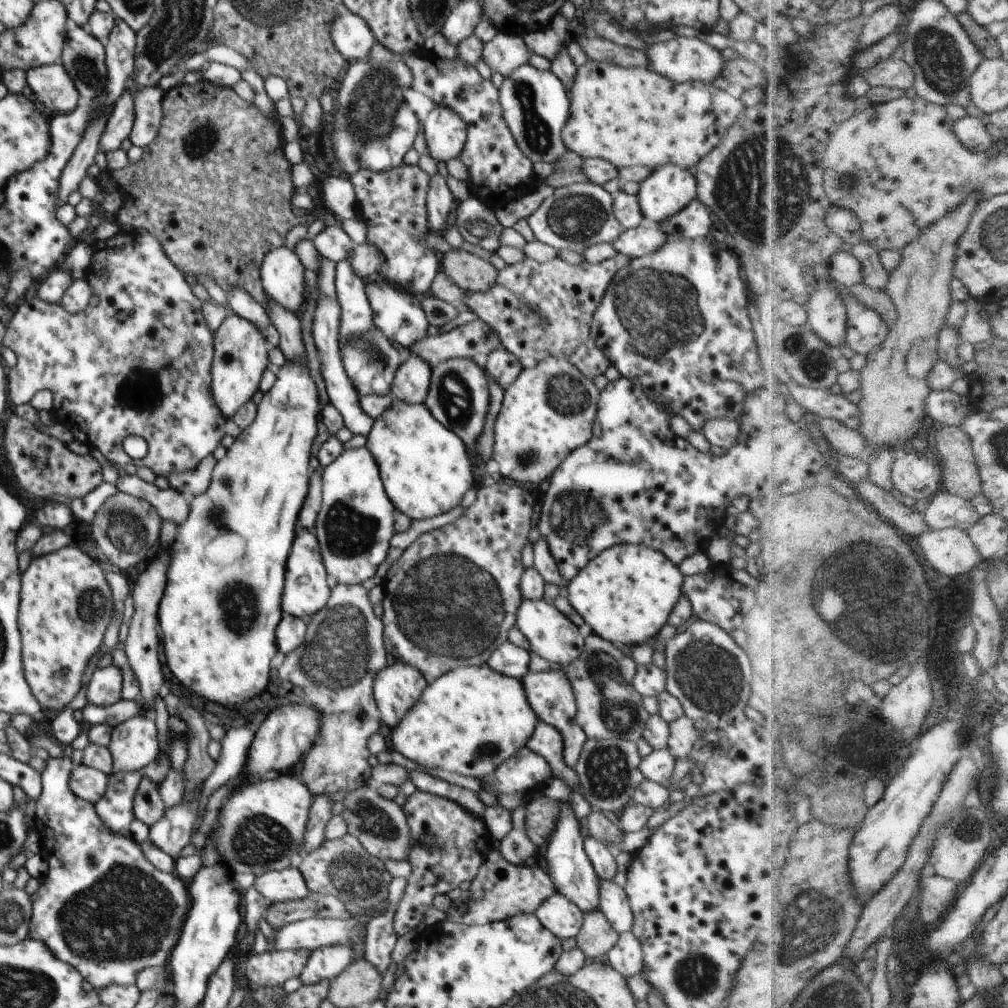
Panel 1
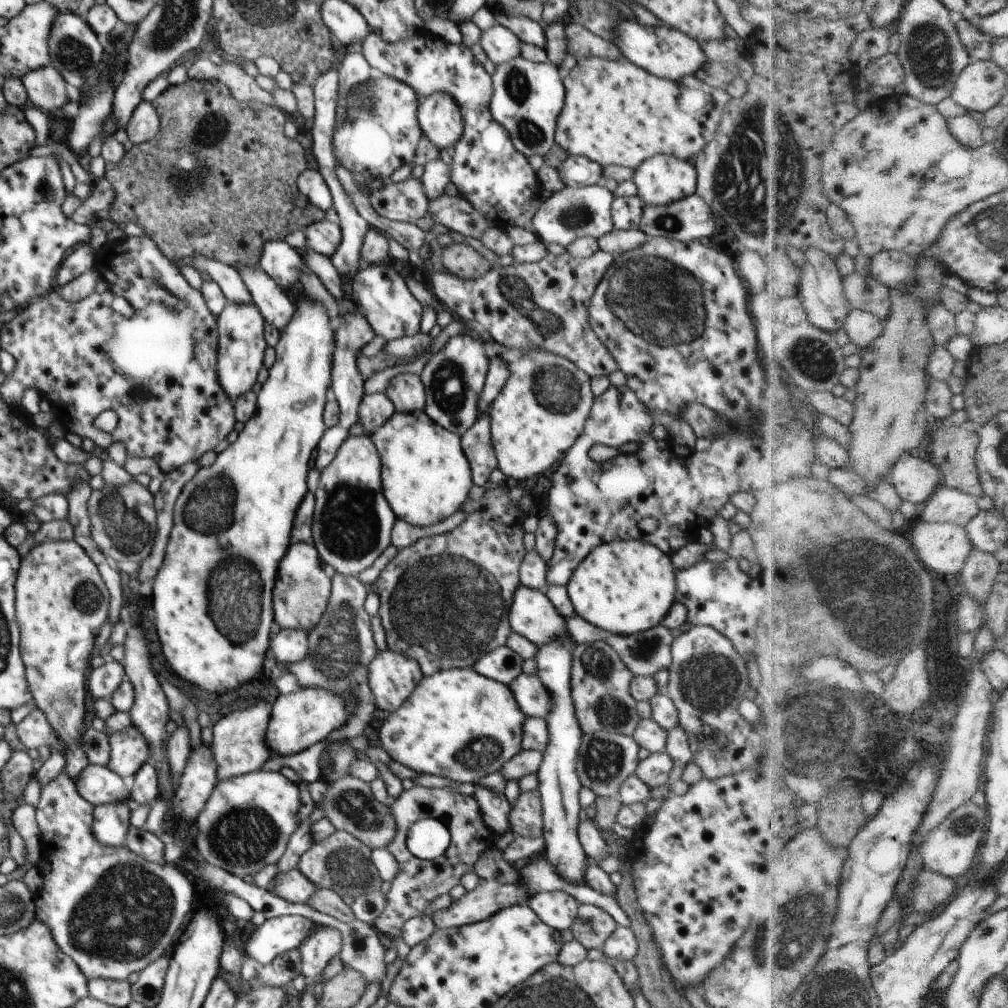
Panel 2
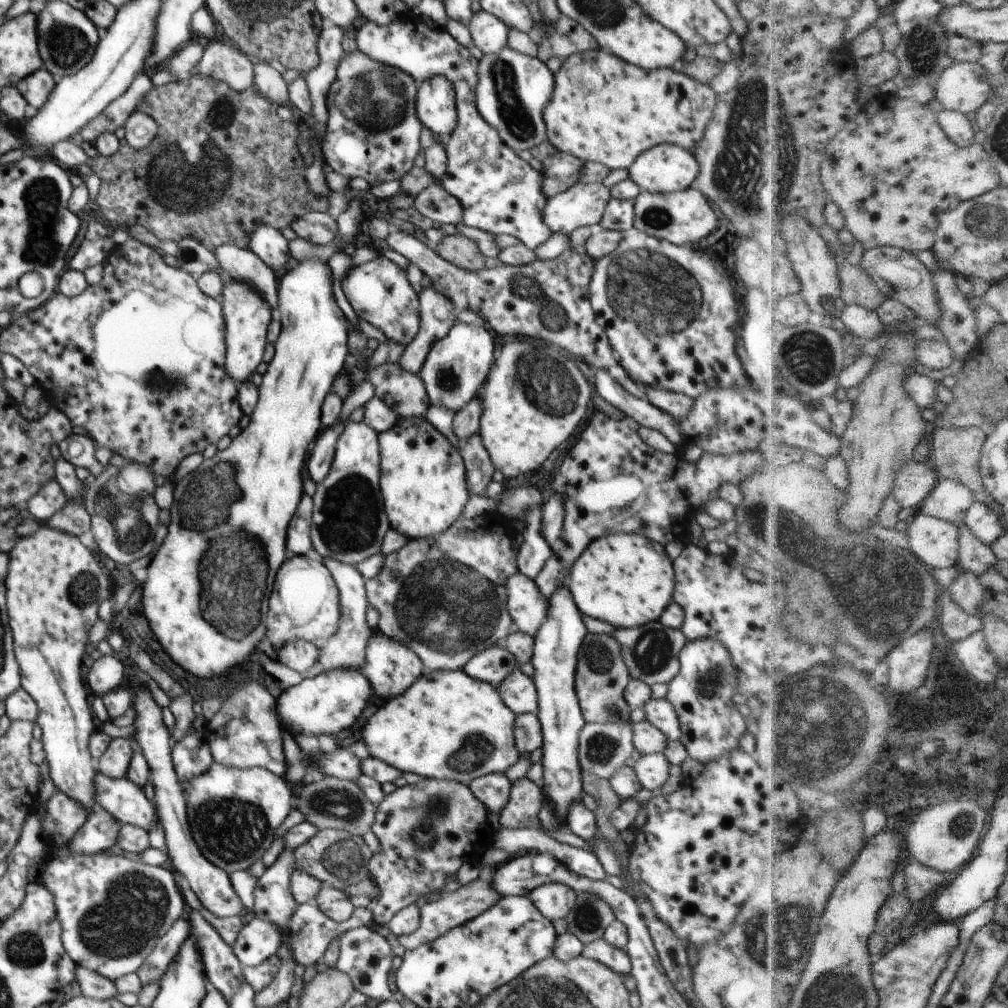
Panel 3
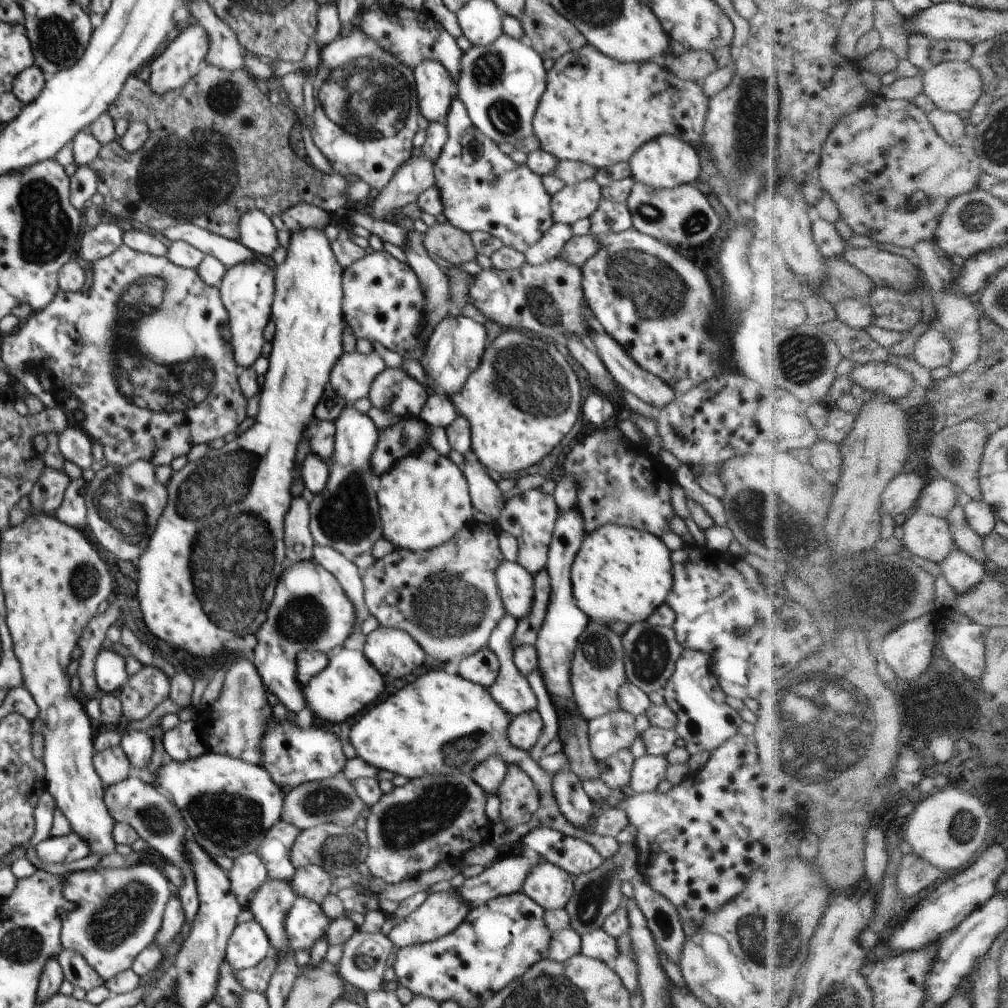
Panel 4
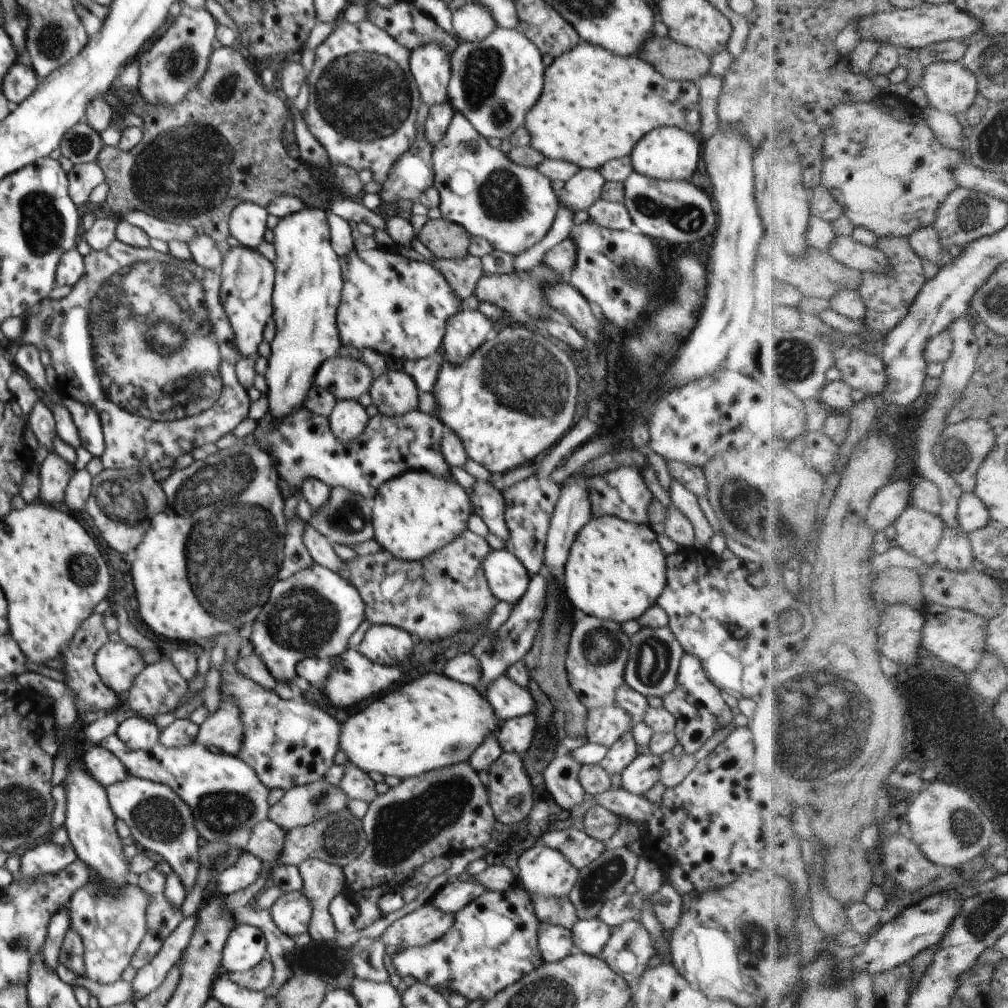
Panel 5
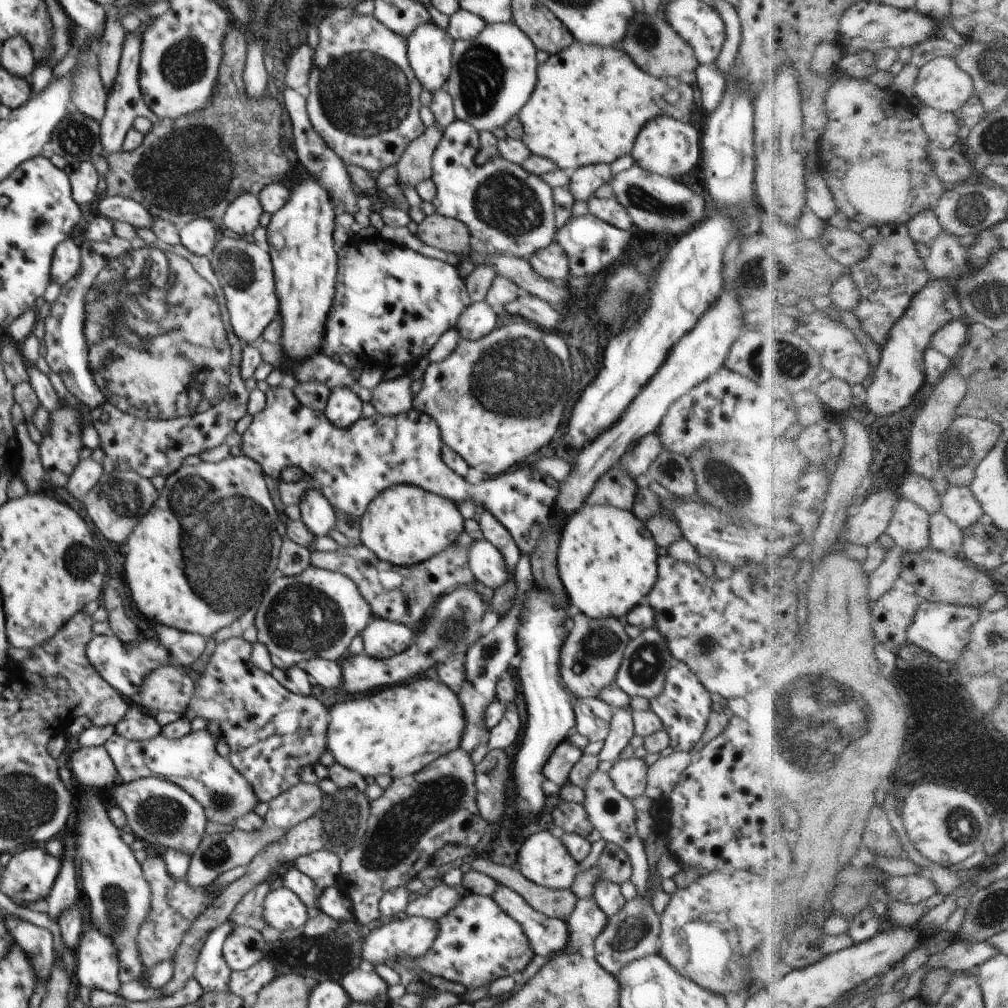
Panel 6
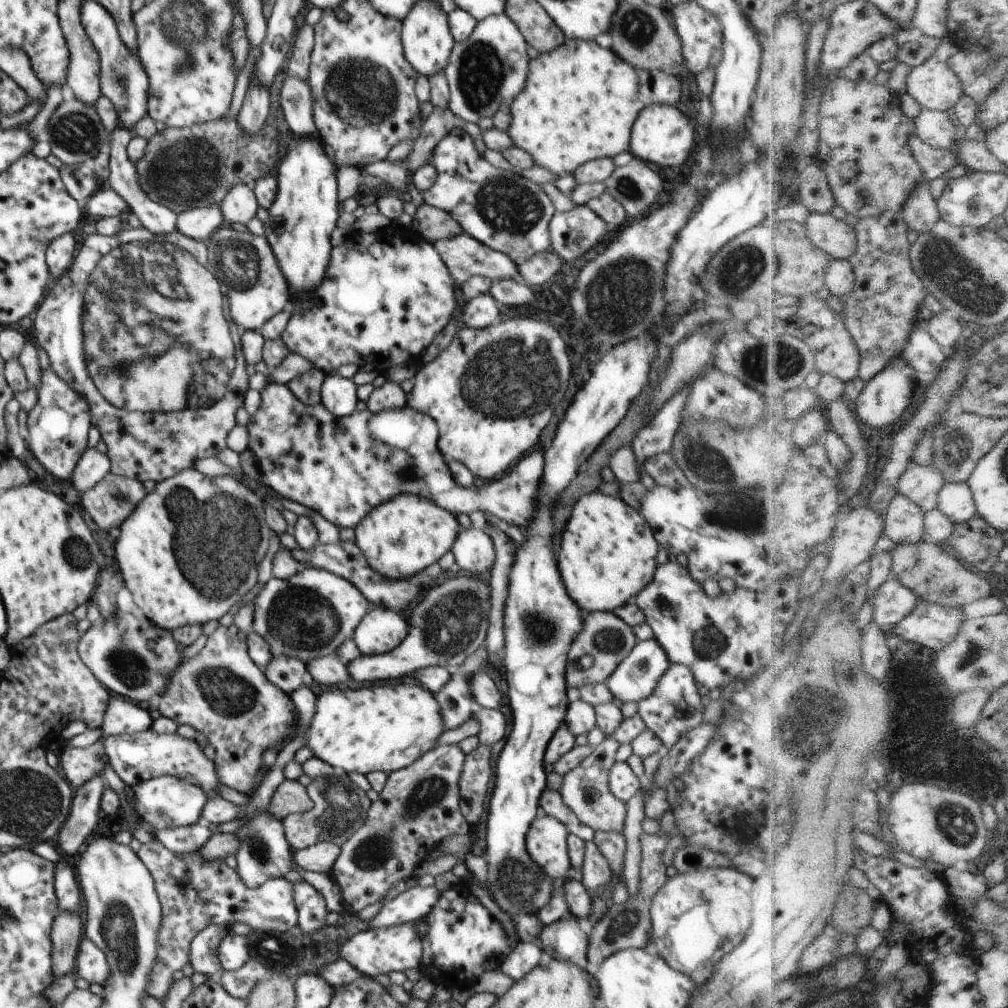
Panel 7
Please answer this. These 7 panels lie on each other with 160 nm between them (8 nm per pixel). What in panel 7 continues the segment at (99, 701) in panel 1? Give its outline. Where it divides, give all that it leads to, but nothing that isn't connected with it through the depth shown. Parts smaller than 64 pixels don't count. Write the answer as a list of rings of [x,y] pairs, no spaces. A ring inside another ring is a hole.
[[[117,608],[113,619],[92,625],[81,636],[77,651],[94,676],[114,694],[151,707],[164,692],[170,676],[181,663],[185,646],[175,642],[173,633],[150,622],[141,624],[132,614]]]

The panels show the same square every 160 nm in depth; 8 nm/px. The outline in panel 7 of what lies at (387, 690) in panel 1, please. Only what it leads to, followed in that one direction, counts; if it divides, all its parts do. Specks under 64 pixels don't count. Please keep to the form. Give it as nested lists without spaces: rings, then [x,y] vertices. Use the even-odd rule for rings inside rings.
[[[373,606],[356,627],[353,639],[362,655],[381,655],[396,648],[408,633],[407,617]]]

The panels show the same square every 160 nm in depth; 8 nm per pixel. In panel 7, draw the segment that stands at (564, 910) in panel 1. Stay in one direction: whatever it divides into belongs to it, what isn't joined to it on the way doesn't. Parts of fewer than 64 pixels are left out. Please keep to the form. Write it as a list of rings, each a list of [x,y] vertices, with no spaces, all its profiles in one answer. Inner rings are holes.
[[[542,812],[527,832],[525,841],[530,858],[552,880],[566,880],[566,872],[572,867],[568,835],[568,829],[559,820]]]

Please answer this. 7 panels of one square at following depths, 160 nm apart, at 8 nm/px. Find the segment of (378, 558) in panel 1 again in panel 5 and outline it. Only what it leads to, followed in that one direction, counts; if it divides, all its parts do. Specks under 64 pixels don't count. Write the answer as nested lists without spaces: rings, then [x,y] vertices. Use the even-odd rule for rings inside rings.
[[[340,399],[328,417],[332,434],[345,445],[350,445],[364,432],[369,421],[367,410],[358,401]],[[334,487],[331,489],[326,504],[313,511],[308,523],[328,538],[330,544],[345,544],[349,547],[356,547],[357,544],[365,543],[374,536],[373,504],[374,500],[366,500],[361,494],[349,488]]]

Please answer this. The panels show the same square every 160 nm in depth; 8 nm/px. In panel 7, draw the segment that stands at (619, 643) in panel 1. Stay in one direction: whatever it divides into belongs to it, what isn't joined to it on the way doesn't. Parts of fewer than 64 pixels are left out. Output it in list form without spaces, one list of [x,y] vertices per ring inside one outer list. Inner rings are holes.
[[[596,490],[573,506],[556,552],[557,567],[570,598],[580,610],[613,612],[633,601],[653,579],[659,542],[635,509]]]

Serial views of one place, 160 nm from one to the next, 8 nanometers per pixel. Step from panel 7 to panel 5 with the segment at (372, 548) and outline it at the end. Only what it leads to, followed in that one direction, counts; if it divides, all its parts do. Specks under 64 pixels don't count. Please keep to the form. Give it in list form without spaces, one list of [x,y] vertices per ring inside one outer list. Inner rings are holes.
[[[411,470],[378,488],[372,511],[373,538],[384,551],[399,559],[419,561],[460,536],[467,529],[471,514],[471,498],[454,478]]]

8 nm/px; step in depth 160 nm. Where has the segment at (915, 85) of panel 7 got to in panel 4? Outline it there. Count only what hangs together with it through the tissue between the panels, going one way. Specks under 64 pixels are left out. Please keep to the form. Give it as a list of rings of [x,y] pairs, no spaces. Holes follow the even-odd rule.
[[[946,61],[930,67],[924,87],[938,108],[956,114],[973,111],[986,93],[982,71],[971,61]]]

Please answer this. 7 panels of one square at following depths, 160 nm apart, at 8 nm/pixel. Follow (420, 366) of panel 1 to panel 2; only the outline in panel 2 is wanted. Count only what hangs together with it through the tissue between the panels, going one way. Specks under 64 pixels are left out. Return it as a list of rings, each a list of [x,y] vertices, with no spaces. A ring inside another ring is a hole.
[[[399,373],[388,383],[386,396],[392,401],[396,411],[411,413],[423,410],[427,393],[420,375]]]

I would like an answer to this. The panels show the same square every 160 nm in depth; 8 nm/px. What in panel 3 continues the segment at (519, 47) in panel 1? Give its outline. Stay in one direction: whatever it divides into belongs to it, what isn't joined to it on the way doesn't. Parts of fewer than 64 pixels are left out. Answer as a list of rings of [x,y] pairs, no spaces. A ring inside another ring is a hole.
[[[479,10],[473,13],[469,31],[476,45],[484,54],[494,54],[507,46],[509,28],[497,16]]]

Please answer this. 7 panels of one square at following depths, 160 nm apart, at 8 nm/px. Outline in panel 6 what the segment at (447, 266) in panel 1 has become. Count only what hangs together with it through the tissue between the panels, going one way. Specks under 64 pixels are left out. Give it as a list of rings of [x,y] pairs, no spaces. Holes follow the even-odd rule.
[[[438,213],[426,216],[419,225],[417,236],[428,246],[455,254],[457,257],[464,256],[462,260],[472,266],[473,260],[468,254],[471,237],[463,222]]]

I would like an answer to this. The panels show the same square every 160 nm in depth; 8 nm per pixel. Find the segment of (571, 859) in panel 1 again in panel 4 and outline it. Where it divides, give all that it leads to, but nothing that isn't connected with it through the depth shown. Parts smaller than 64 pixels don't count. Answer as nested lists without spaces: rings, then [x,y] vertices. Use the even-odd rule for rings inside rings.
[[[578,508],[560,515],[555,522],[555,529],[549,544],[546,570],[551,582],[551,595],[547,613],[537,634],[535,649],[537,650],[538,670],[540,670],[550,700],[568,717],[577,716],[577,704],[571,683],[571,662],[575,655],[578,637],[586,630],[590,619],[577,607],[571,585],[571,566],[580,550],[585,537],[583,518]]]

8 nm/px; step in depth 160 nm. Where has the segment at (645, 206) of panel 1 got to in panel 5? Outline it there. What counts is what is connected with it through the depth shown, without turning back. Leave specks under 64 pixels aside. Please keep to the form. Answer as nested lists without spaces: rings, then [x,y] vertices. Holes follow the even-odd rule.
[[[658,127],[645,134],[630,155],[633,170],[653,179],[689,181],[698,164],[701,165],[700,144],[693,134],[678,127]]]

